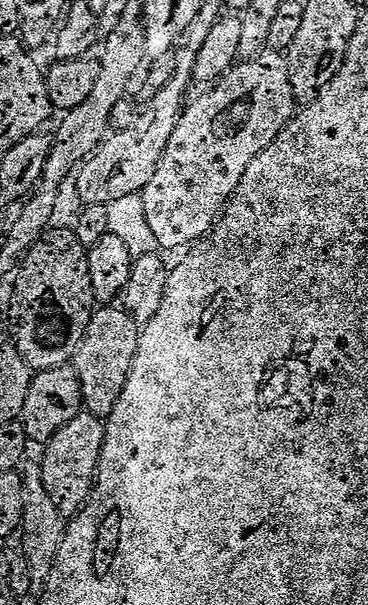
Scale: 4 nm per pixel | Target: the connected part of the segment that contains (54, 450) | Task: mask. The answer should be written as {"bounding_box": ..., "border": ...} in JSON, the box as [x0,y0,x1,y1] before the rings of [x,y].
{"bounding_box":[41,414,107,514],"border":[[[76,414],[65,421],[61,430],[57,430],[57,434],[53,434],[51,441],[45,445],[44,452],[47,453],[41,459],[45,490],[49,490],[49,498],[53,498],[53,506],[57,506],[59,512],[74,514],[91,497],[105,441],[107,429],[98,415]]]}

